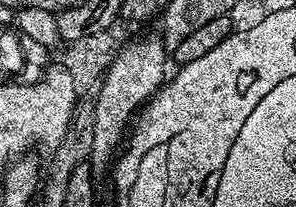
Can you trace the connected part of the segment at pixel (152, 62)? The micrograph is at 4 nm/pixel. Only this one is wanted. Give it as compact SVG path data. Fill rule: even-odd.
M159 38L142 39L125 45L117 50L113 61L109 65L104 78L95 94L94 109L94 143L87 159L91 169L91 179L97 183L109 176L113 161L120 145L116 142L125 136L128 125L125 122L135 116L144 103L149 101L164 85L168 52Z

